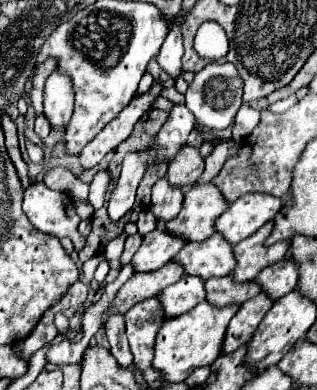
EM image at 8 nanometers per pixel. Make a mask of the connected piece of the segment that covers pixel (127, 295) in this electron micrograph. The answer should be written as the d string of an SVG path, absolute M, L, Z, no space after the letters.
M169 261L157 271L147 273L135 273L117 293L113 305L107 311L107 317L113 313L127 313L135 303L159 295L165 287L177 283L183 277L185 271L181 271L179 263Z

